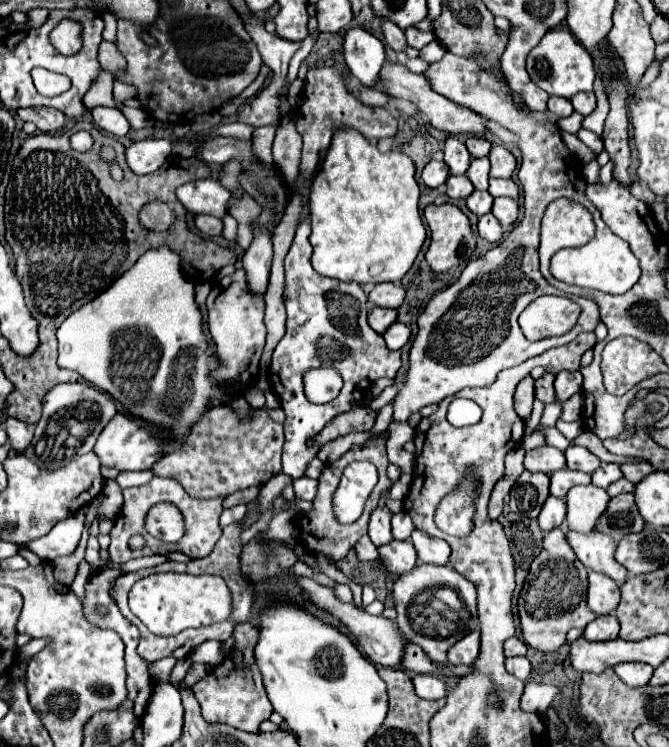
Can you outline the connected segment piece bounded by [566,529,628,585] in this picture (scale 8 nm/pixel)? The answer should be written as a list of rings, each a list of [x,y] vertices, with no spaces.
[[[568,529],[566,537],[570,547],[574,549],[574,553],[588,571],[604,573],[610,579],[614,579],[618,585],[624,585],[624,581],[628,579],[628,571],[614,557],[616,541],[610,535],[598,531],[584,535],[584,533],[572,533]]]

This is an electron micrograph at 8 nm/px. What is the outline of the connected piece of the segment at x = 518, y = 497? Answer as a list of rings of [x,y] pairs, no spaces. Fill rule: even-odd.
[[[524,471],[510,491],[510,509],[518,515],[536,519],[550,491],[550,477],[546,473]]]

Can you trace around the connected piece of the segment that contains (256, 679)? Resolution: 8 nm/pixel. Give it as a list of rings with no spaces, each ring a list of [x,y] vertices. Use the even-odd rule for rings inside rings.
[[[240,623],[234,629],[234,651],[218,667],[210,671],[208,677],[198,681],[192,689],[202,707],[202,717],[208,723],[228,723],[242,731],[258,731],[258,725],[272,715],[272,705],[266,697],[262,675],[254,661],[254,645],[258,641],[258,627],[250,623]]]

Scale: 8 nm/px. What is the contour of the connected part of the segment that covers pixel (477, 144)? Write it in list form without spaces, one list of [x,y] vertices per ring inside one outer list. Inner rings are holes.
[[[470,137],[470,139],[466,139],[466,147],[468,147],[472,157],[486,157],[490,153],[490,149],[492,149],[490,141],[486,141],[484,137]]]

